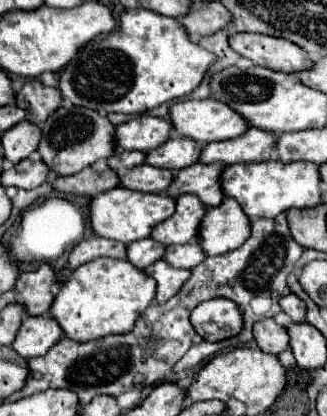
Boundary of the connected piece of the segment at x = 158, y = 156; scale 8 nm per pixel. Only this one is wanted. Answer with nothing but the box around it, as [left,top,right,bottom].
[145,136,201,170]

